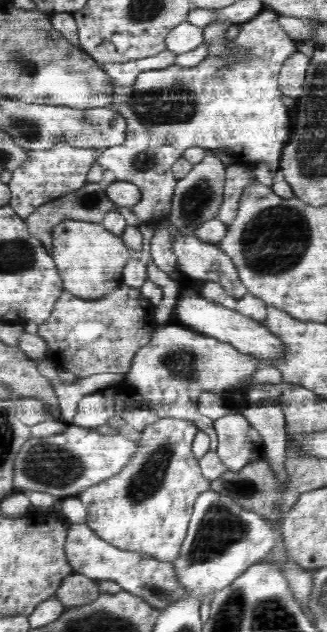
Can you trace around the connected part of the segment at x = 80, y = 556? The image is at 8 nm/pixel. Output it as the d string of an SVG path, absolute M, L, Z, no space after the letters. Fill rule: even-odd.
M86 523L68 524L64 553L67 554L68 564L74 573L91 579L113 580L122 587L122 590L140 595L140 598L158 610L176 601L176 598L188 595L176 581L175 570L172 569L171 562L161 561L150 554L140 553L140 551L120 549L100 538L100 535L97 535Z

